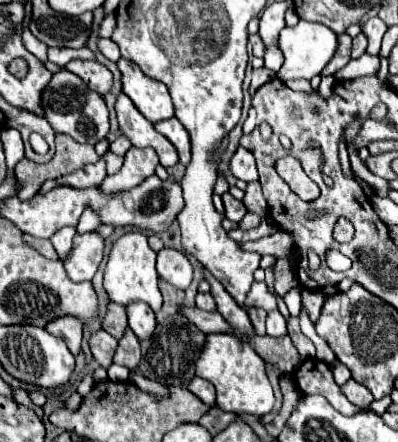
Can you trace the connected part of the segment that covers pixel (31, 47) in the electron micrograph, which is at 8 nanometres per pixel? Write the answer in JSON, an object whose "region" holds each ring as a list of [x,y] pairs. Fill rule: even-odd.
{"region":[[[23,26],[22,31],[22,41],[25,46],[27,46],[27,50],[31,52],[31,54],[35,54],[41,62],[45,62],[47,60],[47,46],[43,44],[43,42],[39,42],[31,32],[29,32],[28,27]]]}

